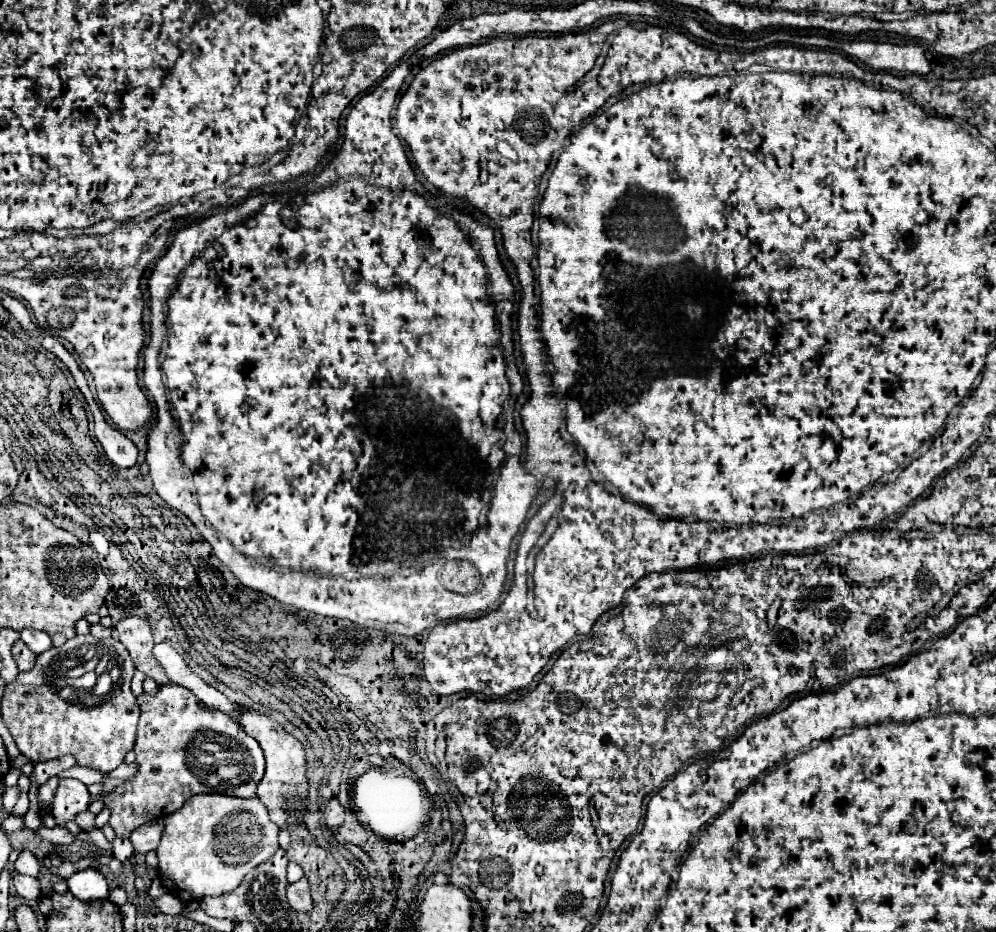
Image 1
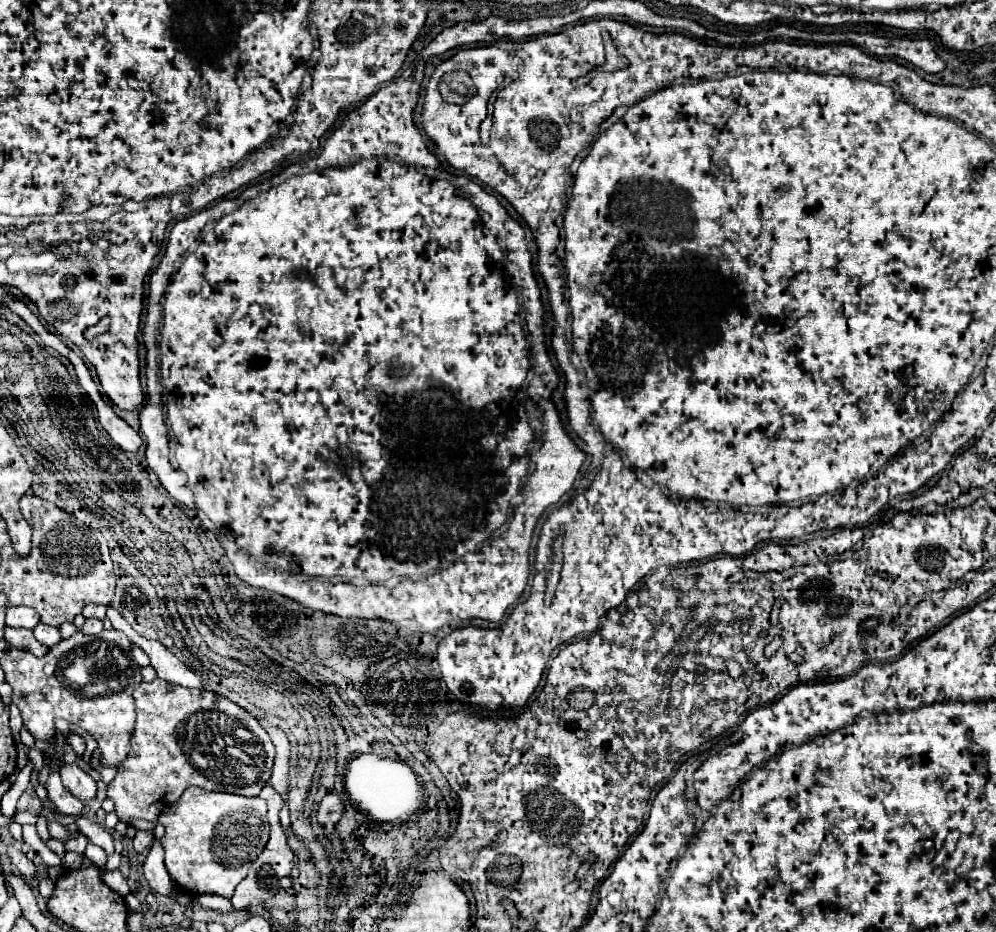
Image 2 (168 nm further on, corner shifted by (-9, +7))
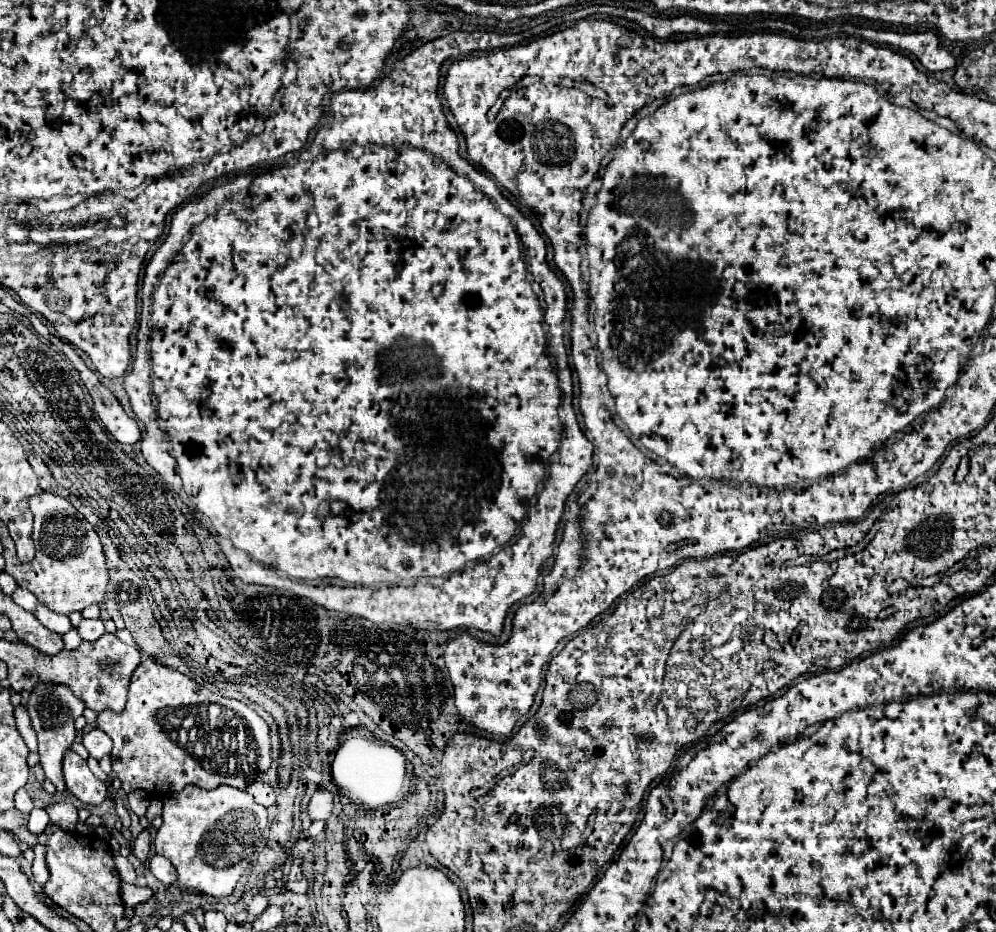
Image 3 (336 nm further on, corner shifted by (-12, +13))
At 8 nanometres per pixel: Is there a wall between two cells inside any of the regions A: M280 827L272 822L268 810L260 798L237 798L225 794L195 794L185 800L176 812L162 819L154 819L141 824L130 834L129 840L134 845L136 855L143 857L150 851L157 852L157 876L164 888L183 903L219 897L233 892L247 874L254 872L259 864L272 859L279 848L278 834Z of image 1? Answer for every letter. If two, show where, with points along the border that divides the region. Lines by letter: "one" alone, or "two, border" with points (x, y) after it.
A: two, border (162, 819), (162, 831), (156, 850)

